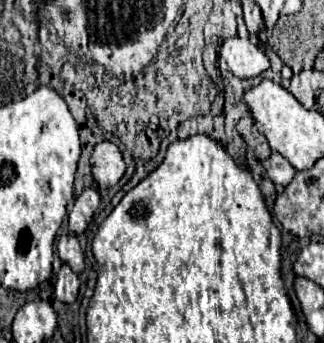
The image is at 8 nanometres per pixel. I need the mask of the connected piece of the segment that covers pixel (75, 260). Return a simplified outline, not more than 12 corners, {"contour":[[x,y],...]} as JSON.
{"contour":[[76,235],[58,239],[60,259],[74,273],[84,269],[84,255]]}

